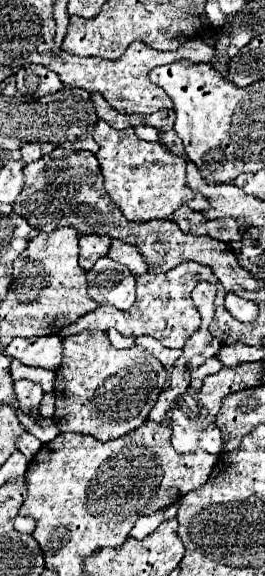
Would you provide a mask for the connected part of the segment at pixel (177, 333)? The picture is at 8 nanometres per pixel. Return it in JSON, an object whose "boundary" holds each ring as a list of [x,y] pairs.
{"boundary":[[[186,261],[182,265],[178,265],[176,269],[170,269],[164,275],[140,275],[136,279],[136,301],[128,311],[118,311],[112,309],[110,305],[100,305],[98,309],[94,309],[92,313],[80,317],[78,321],[90,323],[92,329],[100,329],[100,331],[108,331],[108,329],[118,329],[122,335],[150,335],[154,339],[158,339],[164,347],[170,349],[182,349],[184,341],[196,331],[200,329],[201,317],[192,303],[190,291],[198,285],[198,281],[210,281],[210,283],[218,283],[216,275],[212,273],[212,269],[198,265],[194,261]]]}

